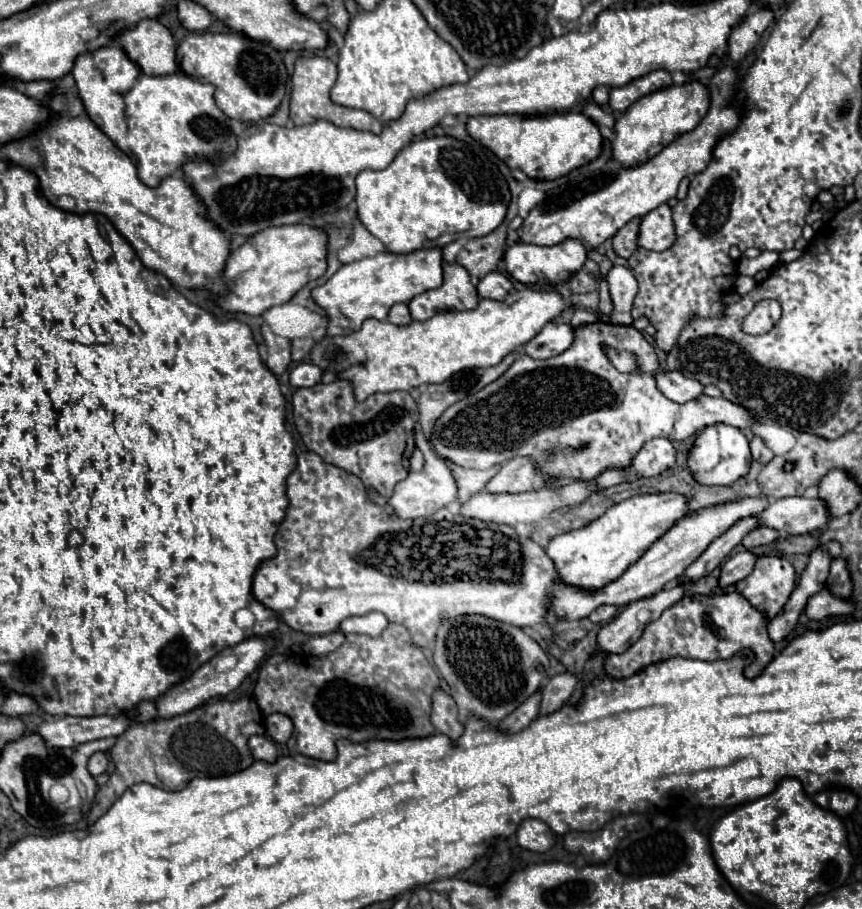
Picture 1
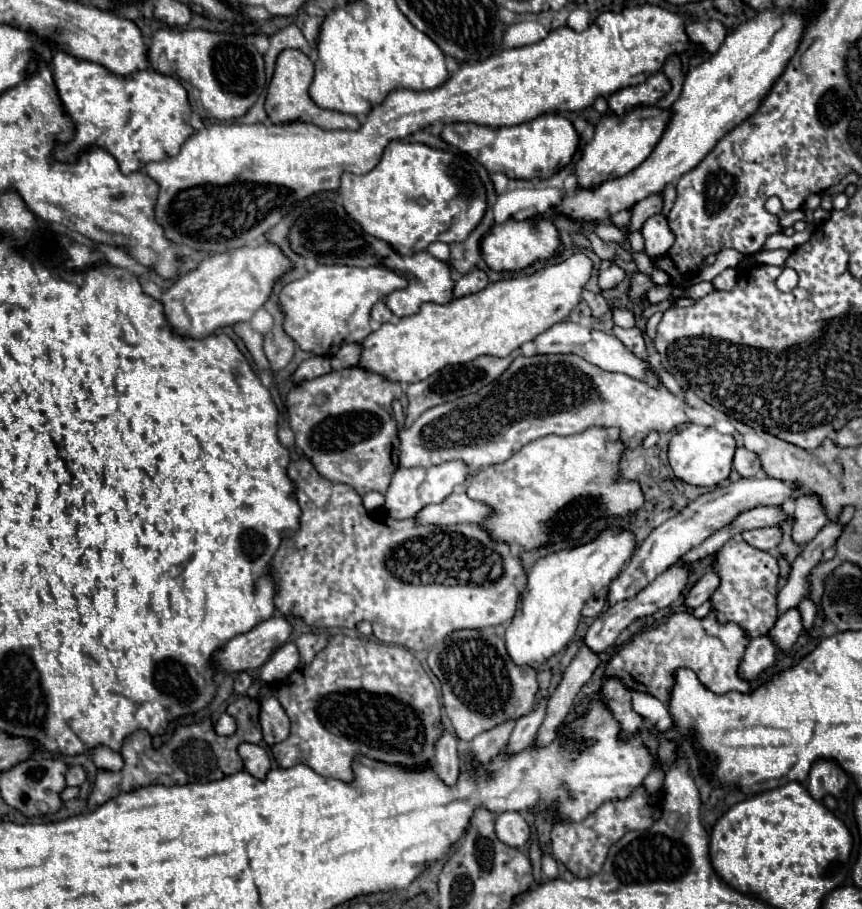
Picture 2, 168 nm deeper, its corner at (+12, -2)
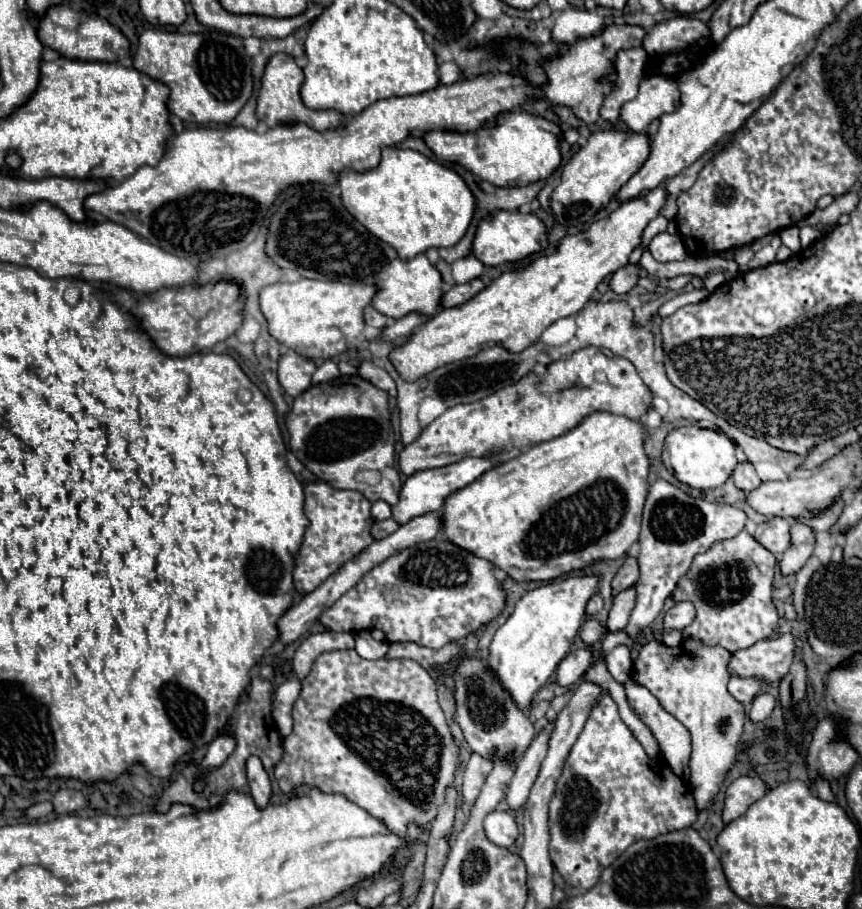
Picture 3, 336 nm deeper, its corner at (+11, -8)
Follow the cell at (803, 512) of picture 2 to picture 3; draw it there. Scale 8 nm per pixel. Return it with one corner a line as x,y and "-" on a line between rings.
801,521
791,525
791,545
781,557
781,573
783,575
797,573
811,557
813,547
815,547
815,531

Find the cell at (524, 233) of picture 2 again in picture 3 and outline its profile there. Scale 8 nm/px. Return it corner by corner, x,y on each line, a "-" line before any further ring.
497,211
485,217
475,233
473,255
483,265
501,265
501,263
517,263
533,253
541,251
541,239
547,235
545,223
533,213
519,211

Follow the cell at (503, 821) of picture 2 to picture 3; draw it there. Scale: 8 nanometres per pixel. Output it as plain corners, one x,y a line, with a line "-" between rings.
493,811
485,817
485,833
499,847
511,847
519,835
517,821
511,813

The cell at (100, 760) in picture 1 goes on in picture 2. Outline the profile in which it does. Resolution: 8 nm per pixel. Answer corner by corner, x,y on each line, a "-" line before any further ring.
72,767
66,773
66,785
68,787
80,787
86,781
86,773
82,767

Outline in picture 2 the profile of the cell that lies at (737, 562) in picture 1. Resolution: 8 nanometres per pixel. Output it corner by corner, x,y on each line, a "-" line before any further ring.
712,571
704,573
704,575
696,581
696,585
686,593
686,597
684,597
684,605
686,605
688,609
696,609
696,607
700,607
704,601
710,599
710,595
716,591
718,583
720,583
720,579
718,579
716,573
712,573

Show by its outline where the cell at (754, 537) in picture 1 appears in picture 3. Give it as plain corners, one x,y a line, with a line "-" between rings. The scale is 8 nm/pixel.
773,517
773,519
757,525
753,531
753,537
767,551
771,551
775,557
779,557
789,545
789,523
781,517

